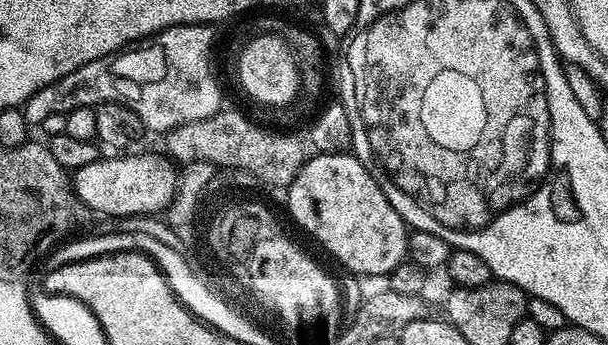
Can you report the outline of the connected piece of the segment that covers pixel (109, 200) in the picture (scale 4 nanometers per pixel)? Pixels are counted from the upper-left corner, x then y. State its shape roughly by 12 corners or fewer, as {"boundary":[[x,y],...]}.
{"boundary":[[161,154],[102,156],[72,171],[97,216],[156,215],[177,192]]}

